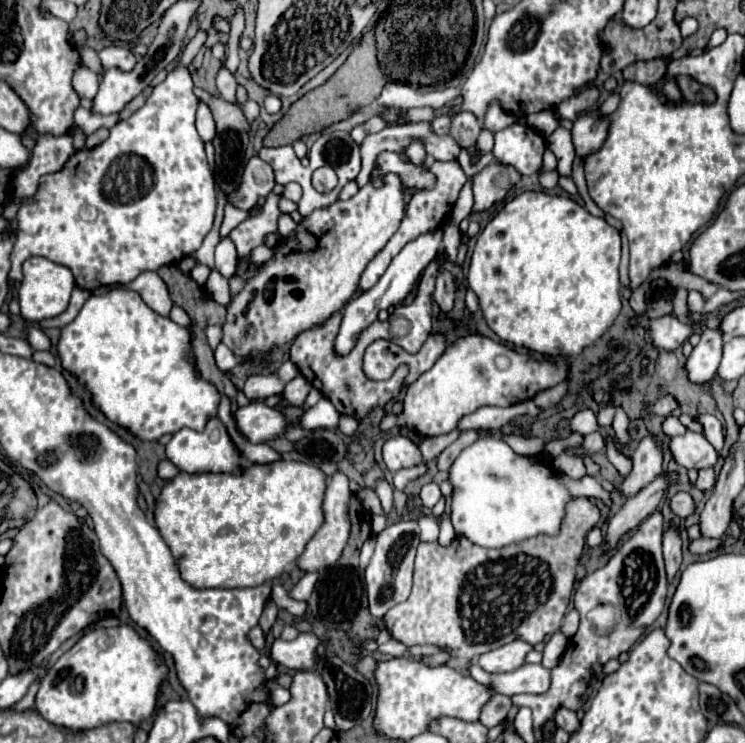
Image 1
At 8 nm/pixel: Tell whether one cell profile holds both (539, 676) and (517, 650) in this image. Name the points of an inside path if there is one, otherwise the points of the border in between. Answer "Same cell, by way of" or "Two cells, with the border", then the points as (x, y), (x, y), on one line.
Two cells, with the border (476, 660), (477, 663), (481, 666), (481, 669), (484, 670), (485, 673), (508, 673), (517, 670), (520, 666), (523, 666), (525, 657), (533, 649)

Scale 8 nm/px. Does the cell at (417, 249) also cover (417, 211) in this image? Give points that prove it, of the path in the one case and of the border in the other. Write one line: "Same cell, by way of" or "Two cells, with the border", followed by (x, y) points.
Two cells, with the border (363, 292), (371, 290), (377, 284), (377, 281), (384, 275), (388, 266), (390, 266), (390, 262), (408, 242), (426, 232), (443, 226)

